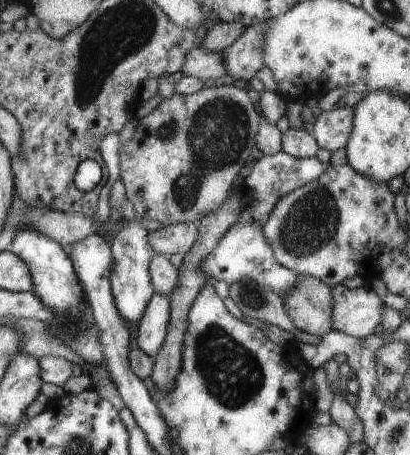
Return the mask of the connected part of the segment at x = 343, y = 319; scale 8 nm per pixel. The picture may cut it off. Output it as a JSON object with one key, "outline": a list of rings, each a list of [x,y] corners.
{"outline":[[[343,284],[332,286],[335,307],[332,309],[332,331],[354,338],[364,338],[379,327],[382,305],[373,288],[366,284],[349,289]]]}

